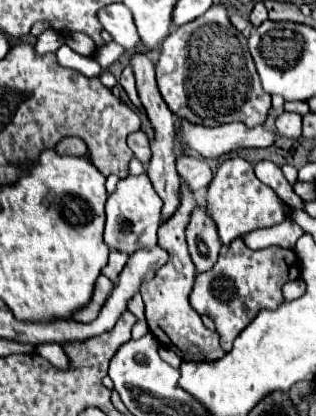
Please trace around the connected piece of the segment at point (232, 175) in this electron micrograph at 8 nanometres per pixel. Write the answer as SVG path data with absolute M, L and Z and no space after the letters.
M241 157L227 159L219 167L219 171L215 173L213 181L207 187L205 203L207 203L207 213L213 219L223 245L229 245L233 239L249 231L255 231L259 227L271 227L285 219L283 201L277 197L273 189L269 189L265 183L261 183L255 177L253 165Z

